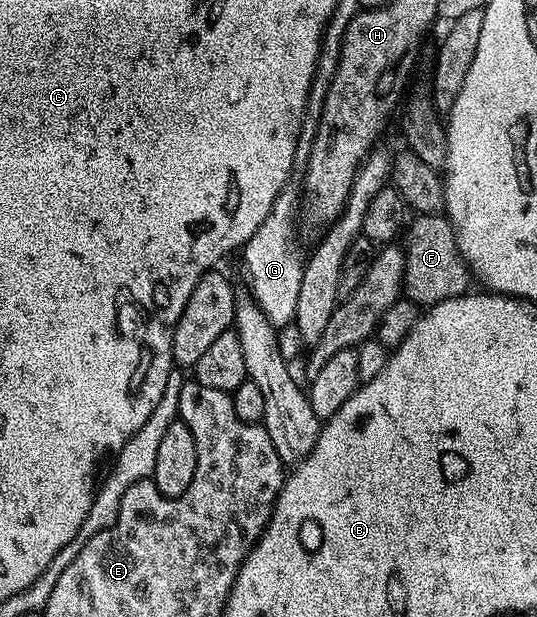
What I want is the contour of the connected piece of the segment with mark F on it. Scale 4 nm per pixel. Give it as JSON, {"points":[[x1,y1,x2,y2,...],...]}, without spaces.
{"points":[[442,213,412,217,405,230,405,238,406,234,407,243,401,246,405,256,403,294,416,306,436,306,441,300,460,298,472,289,473,275,459,254,455,230]]}

